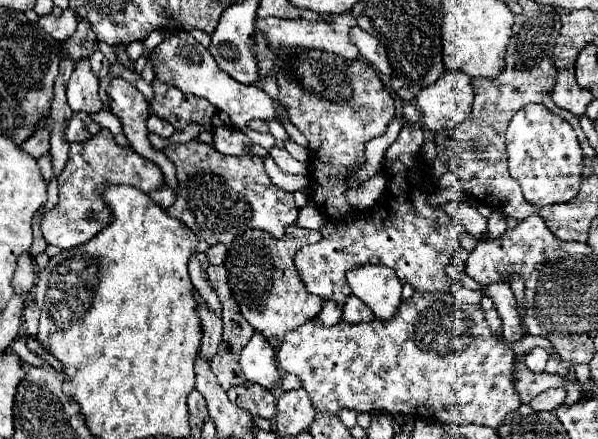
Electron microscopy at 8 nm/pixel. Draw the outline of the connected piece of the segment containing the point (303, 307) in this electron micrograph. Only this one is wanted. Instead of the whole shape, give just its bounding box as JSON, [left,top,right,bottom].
[227,224,323,348]

